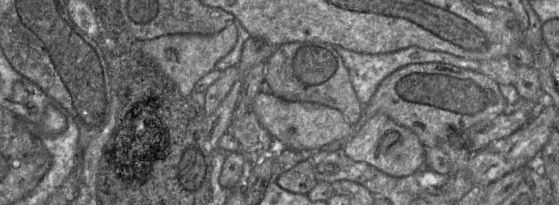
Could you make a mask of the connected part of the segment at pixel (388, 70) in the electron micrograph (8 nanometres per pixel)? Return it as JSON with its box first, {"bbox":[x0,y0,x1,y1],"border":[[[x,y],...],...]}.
{"bbox":[334,46,480,108],"border":[[[336,46],[334,48],[341,56],[346,68],[349,71],[349,77],[353,90],[359,103],[362,105],[362,108],[369,103],[384,78],[406,65],[436,62],[450,64],[462,69],[478,70],[480,64],[478,61],[463,59],[441,51],[428,51],[417,46],[411,46],[398,51],[382,54],[359,53],[344,49],[340,46]]]}

